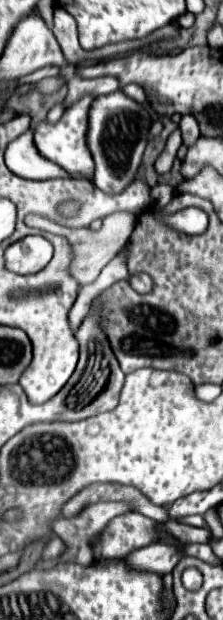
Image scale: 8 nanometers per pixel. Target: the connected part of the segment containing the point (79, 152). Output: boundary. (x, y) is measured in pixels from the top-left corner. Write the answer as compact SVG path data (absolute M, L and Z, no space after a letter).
M84 96L82 100L78 100L72 108L68 108L64 112L64 116L56 122L56 124L48 124L46 120L42 120L38 126L36 126L36 132L34 132L34 142L36 142L36 148L40 150L40 154L52 162L56 162L58 166L62 166L68 174L94 174L94 160L92 160L92 154L86 146L86 128L88 128L88 108L90 108L90 102L94 100L94 96Z

